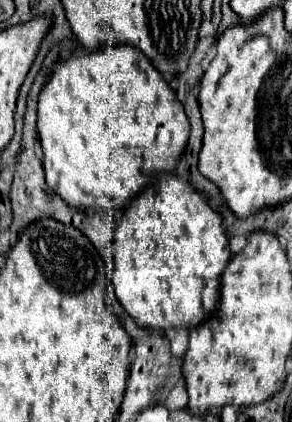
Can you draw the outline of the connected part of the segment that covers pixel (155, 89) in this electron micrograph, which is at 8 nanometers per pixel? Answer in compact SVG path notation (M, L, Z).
M129 45L59 63L39 95L37 127L47 185L73 209L103 209L107 213L125 209L145 185L153 183L151 177L173 173L189 139L189 119L175 91L149 59Z

